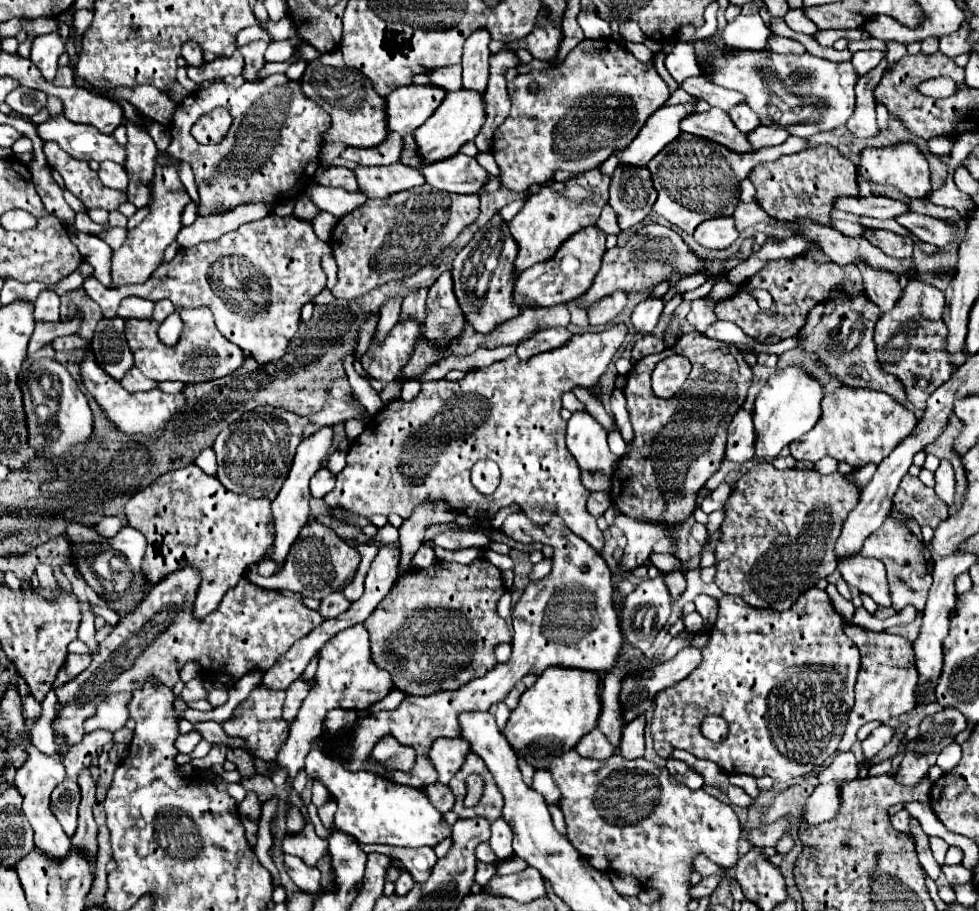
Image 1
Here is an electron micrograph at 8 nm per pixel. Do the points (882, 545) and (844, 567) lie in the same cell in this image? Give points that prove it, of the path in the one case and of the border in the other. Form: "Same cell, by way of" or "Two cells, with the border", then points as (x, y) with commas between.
Two cells, with the border (860, 553), (863, 557), (882, 561), (886, 567), (891, 599), (893, 599), (892, 607)

